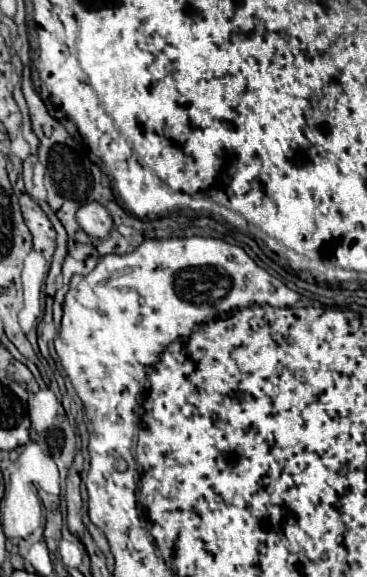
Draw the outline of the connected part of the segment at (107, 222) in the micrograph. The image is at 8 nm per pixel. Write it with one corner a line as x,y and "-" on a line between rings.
86,203
78,209
76,219
80,223
80,227
90,235
90,237
98,237
104,239
108,237
110,229
112,229
112,217
110,213
100,205
100,203

